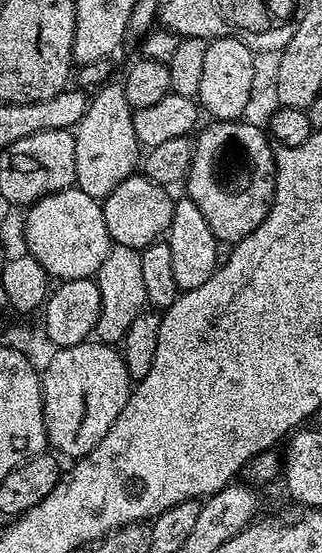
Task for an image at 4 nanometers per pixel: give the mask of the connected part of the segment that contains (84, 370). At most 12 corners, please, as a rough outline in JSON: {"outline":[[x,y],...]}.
{"outline":[[86,341],[40,372],[45,438],[76,461],[127,405],[120,350]]}

